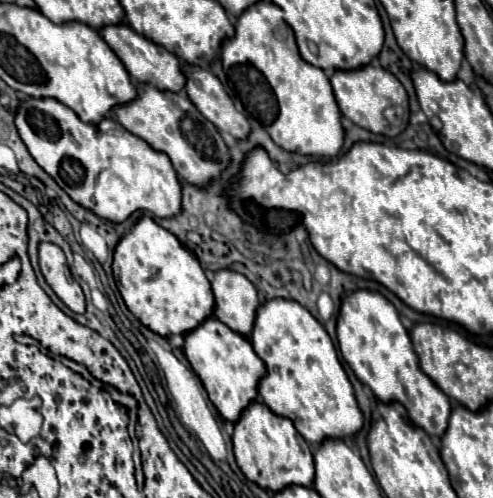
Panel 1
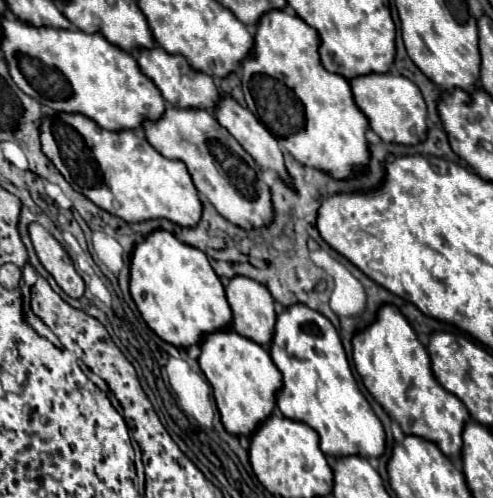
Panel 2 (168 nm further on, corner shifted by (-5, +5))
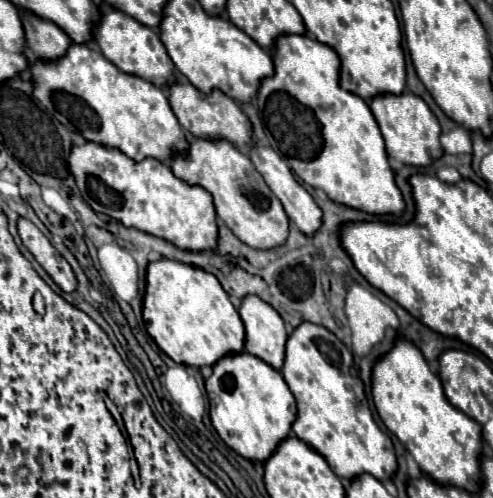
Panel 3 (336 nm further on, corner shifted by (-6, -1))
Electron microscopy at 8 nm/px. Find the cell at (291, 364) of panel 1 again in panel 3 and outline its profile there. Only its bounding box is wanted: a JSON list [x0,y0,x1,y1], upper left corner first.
[282,321,396,481]

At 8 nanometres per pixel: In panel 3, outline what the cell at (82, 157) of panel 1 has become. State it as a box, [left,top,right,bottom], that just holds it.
[68,143,218,251]

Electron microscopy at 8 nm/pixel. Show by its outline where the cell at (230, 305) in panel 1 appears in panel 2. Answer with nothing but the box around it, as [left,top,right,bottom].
[225,275,275,345]

